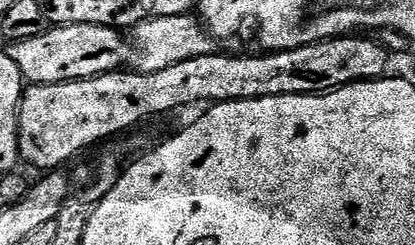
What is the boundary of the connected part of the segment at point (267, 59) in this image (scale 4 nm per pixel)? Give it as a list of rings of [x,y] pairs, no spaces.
[[[350,34],[347,36],[334,36],[332,40],[320,40],[317,44],[308,44],[295,50],[286,52],[267,52],[264,54],[253,54],[257,56],[220,56],[220,51],[214,50],[210,56],[200,56],[199,58],[187,58],[183,62],[175,62],[167,66],[167,70],[155,70],[154,72],[138,72],[136,70],[118,70],[116,72],[105,72],[102,76],[87,78],[86,80],[68,80],[58,84],[29,84],[24,89],[21,97],[21,111],[17,118],[17,137],[21,139],[20,159],[29,164],[34,164],[40,170],[57,170],[68,162],[72,156],[80,154],[84,148],[89,148],[92,144],[97,144],[100,140],[109,140],[112,136],[117,136],[120,132],[125,132],[128,128],[133,128],[136,124],[141,124],[144,120],[149,120],[152,116],[161,116],[164,112],[173,112],[176,108],[185,108],[188,104],[226,104],[229,100],[258,100],[268,96],[316,96],[322,92],[332,92],[335,88],[346,88],[348,84],[358,84],[361,80],[380,80],[387,73],[387,62],[390,53],[384,43],[368,40],[365,34]]]

